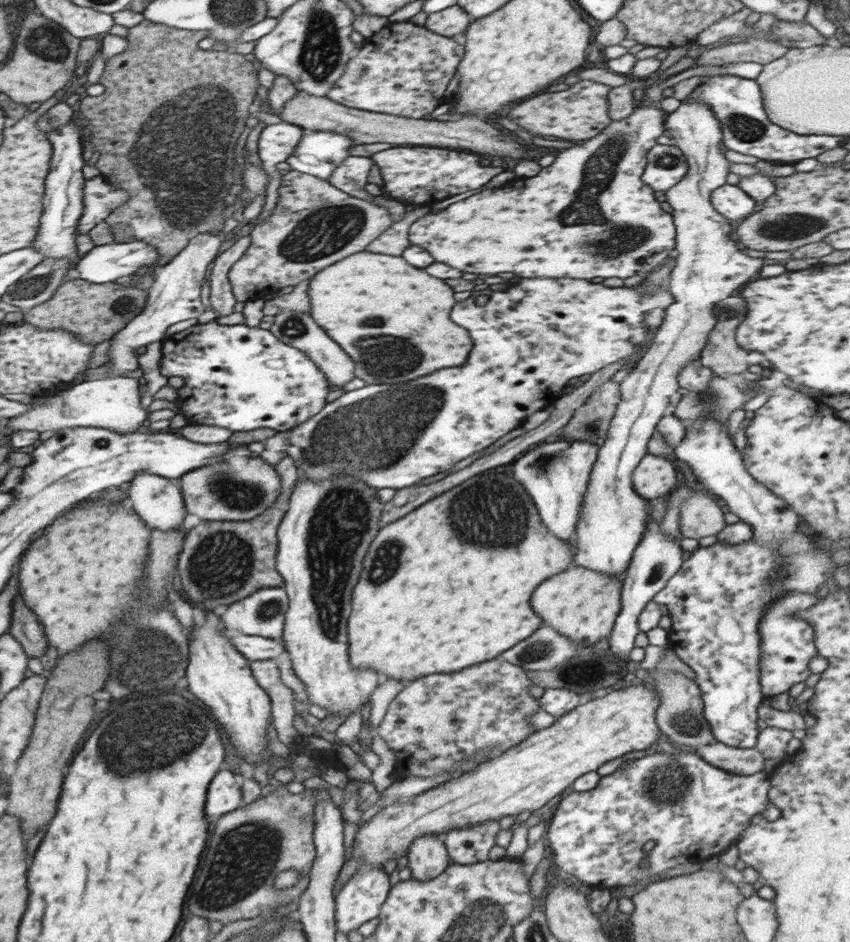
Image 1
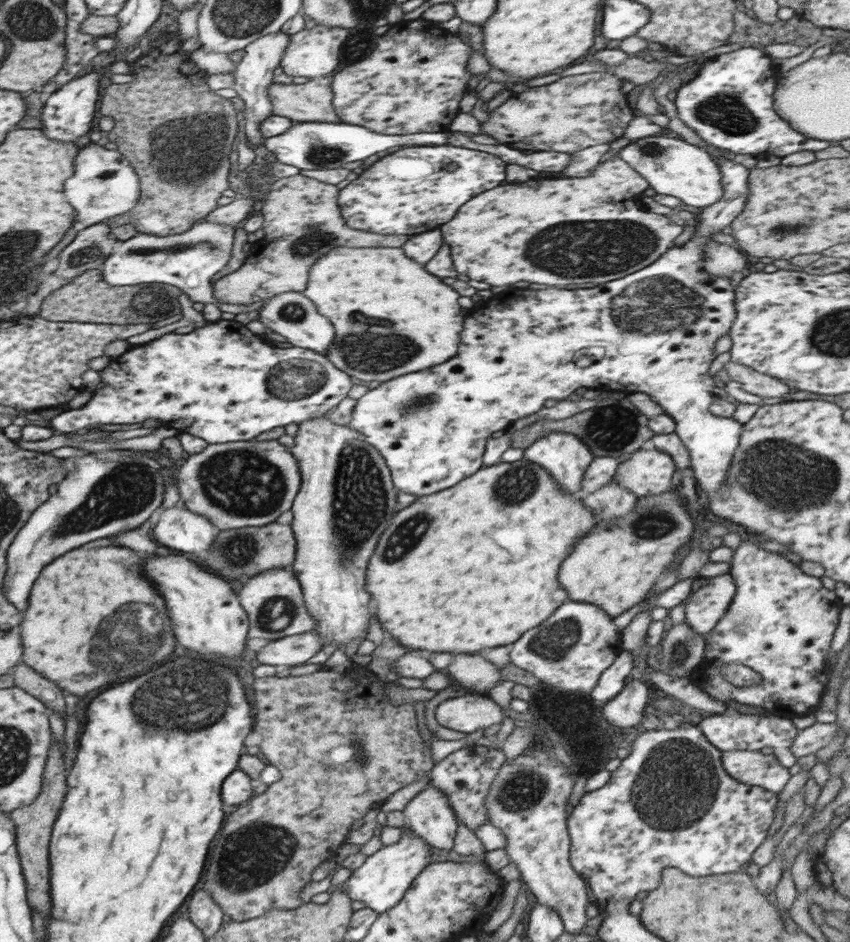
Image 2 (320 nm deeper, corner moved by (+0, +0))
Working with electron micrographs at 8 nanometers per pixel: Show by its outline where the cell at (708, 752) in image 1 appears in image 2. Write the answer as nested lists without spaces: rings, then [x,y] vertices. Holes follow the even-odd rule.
[[[754,750],[721,751],[721,763],[725,771],[738,782],[759,786],[777,795],[791,779],[790,772],[781,765],[774,753],[766,755]]]

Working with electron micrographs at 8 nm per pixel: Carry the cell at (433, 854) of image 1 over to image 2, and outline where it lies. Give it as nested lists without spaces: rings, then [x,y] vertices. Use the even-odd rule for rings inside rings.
[[[429,782],[403,810],[407,826],[428,845],[450,851],[457,835],[457,816],[444,794]]]

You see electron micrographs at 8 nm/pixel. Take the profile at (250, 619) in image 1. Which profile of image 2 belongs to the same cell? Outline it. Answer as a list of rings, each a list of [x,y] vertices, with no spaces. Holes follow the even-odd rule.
[[[289,568],[268,569],[266,574],[257,574],[244,580],[237,594],[240,604],[249,616],[247,638],[265,638],[269,641],[294,636],[317,628],[315,618],[308,612],[303,590],[295,574]]]

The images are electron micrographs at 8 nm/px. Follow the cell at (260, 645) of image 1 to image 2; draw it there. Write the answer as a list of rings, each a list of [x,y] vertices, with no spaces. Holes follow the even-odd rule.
[[[309,631],[270,641],[257,653],[257,659],[260,664],[277,666],[279,669],[304,665],[320,652],[323,644],[316,631]]]

